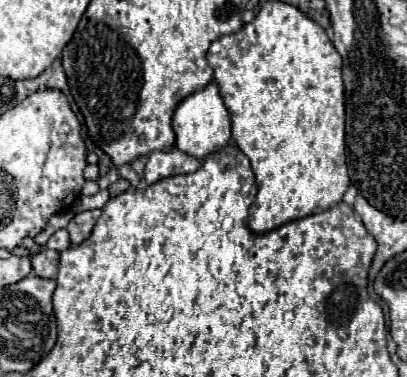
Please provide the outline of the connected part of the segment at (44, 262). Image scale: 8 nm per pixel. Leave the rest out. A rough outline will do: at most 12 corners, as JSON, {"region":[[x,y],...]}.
{"region":[[43,249],[33,259],[33,273],[55,277],[59,253]]}

